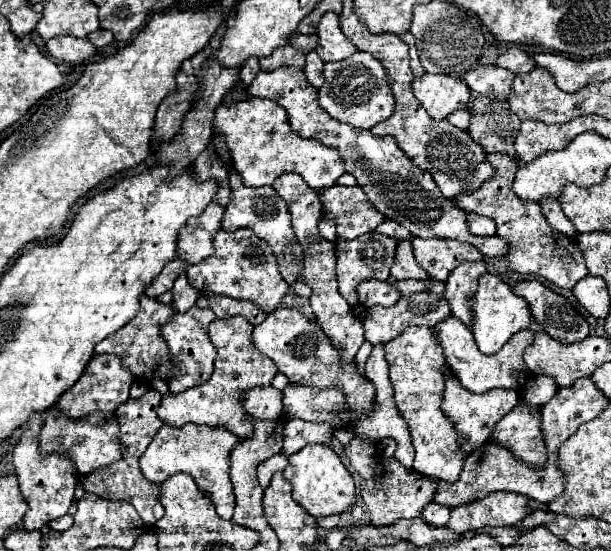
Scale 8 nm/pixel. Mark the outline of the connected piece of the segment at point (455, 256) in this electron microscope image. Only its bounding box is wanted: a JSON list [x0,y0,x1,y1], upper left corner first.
[413,238,483,280]

